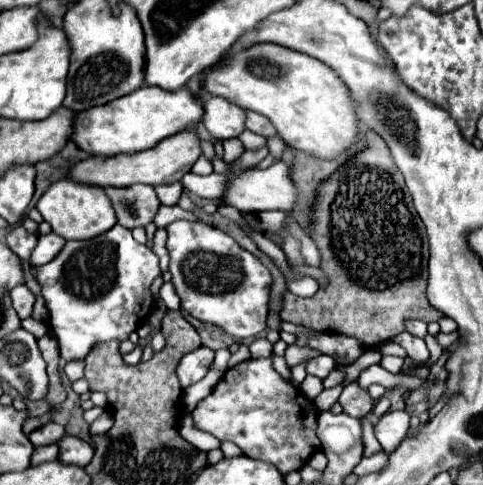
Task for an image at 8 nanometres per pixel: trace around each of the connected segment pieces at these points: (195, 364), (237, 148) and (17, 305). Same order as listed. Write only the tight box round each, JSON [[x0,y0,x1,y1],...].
[[177,347,213,389],[223,139,245,163],[11,285,35,319]]

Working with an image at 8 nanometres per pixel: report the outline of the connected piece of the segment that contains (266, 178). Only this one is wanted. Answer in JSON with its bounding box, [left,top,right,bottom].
[223,161,299,213]

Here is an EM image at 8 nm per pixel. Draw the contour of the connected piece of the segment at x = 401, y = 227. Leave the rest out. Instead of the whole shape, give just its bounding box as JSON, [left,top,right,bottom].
[281,131,441,347]

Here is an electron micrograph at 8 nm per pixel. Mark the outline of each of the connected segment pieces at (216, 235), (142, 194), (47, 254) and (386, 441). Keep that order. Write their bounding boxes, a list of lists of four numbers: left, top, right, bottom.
[[167,221,271,341],[105,185,159,227],[29,233,65,267],[375,411,409,453]]

